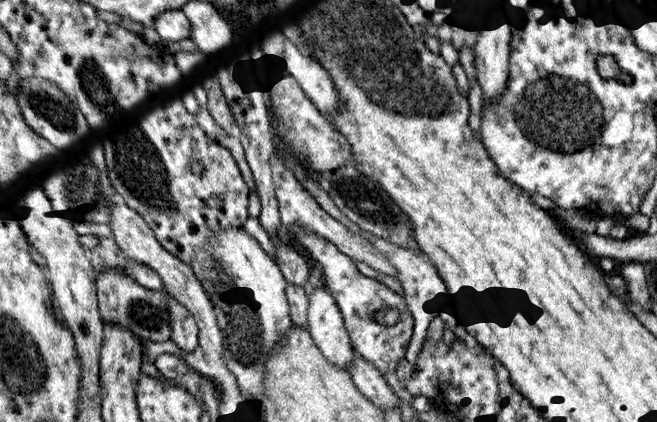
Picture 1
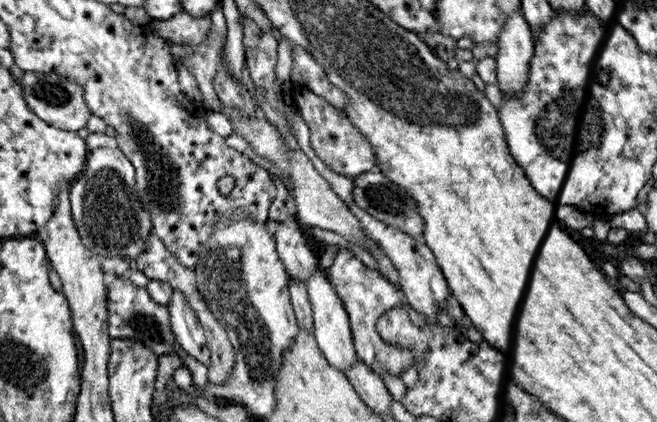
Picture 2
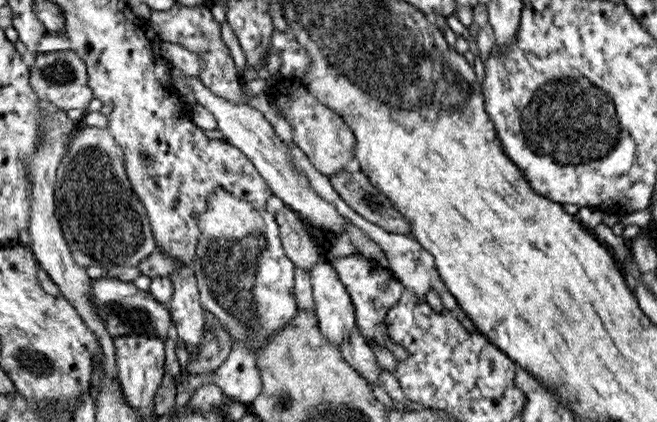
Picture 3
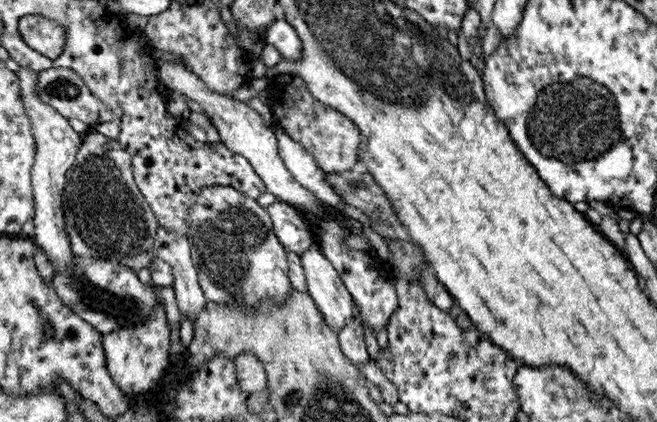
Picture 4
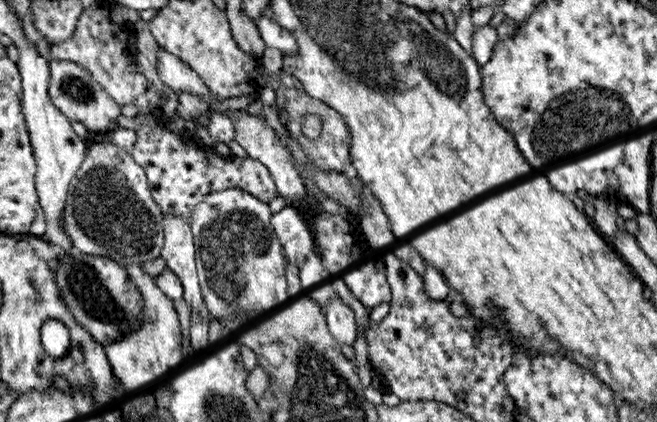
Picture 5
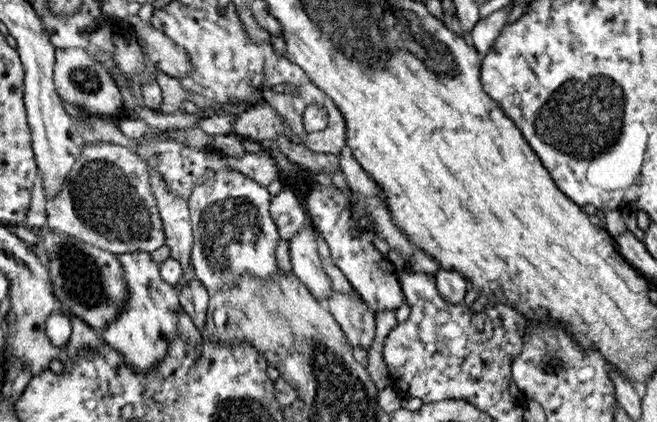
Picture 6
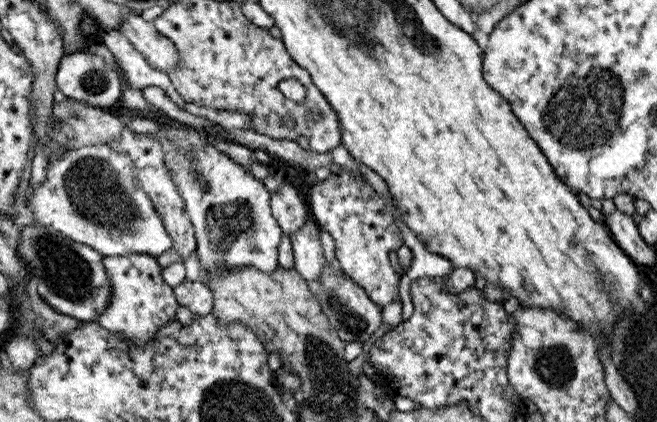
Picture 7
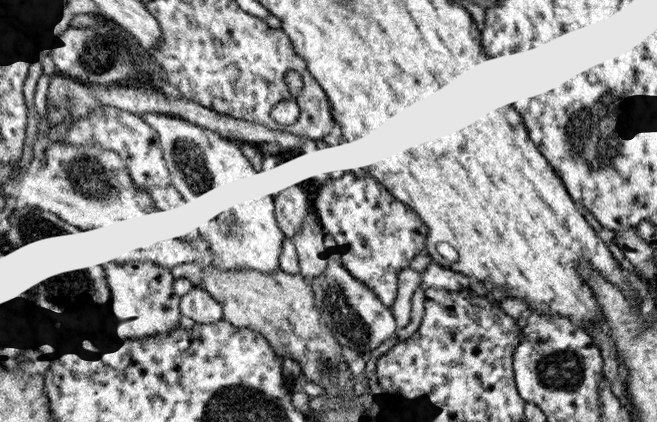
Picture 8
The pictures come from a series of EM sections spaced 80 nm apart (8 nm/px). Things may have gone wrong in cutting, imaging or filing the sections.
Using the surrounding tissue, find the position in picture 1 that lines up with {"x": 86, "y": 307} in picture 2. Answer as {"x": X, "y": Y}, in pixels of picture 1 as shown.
{"x": 72, "y": 282}

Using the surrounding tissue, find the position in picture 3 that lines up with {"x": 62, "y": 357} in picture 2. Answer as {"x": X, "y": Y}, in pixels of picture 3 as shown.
{"x": 74, "y": 354}

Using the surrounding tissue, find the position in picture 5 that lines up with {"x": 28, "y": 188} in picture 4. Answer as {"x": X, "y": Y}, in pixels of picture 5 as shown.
{"x": 34, "y": 199}

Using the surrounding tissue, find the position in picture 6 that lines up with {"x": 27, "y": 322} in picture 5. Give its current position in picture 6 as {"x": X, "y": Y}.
{"x": 28, "y": 314}

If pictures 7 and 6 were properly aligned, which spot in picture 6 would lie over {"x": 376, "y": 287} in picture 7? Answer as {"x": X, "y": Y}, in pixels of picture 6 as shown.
{"x": 374, "y": 283}

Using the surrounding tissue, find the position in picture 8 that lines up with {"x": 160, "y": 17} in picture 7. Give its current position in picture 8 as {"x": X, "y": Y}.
{"x": 154, "y": 3}

